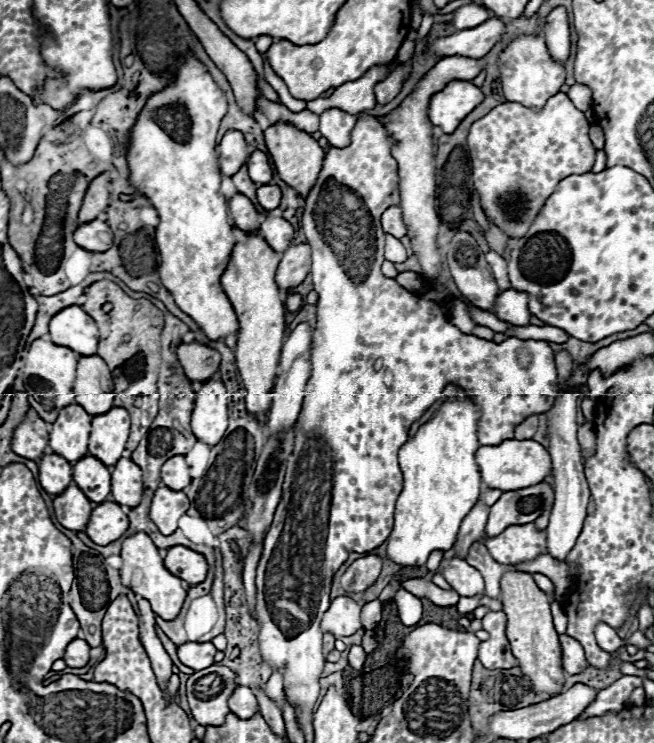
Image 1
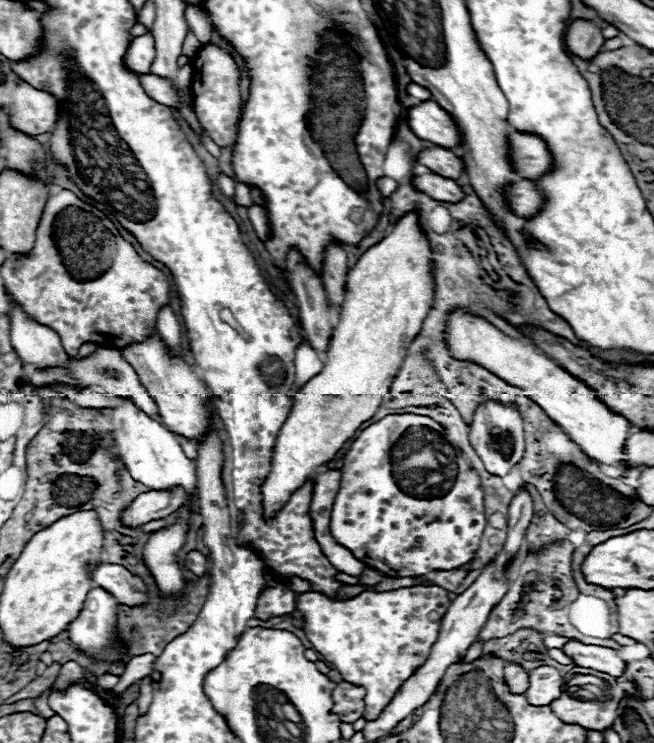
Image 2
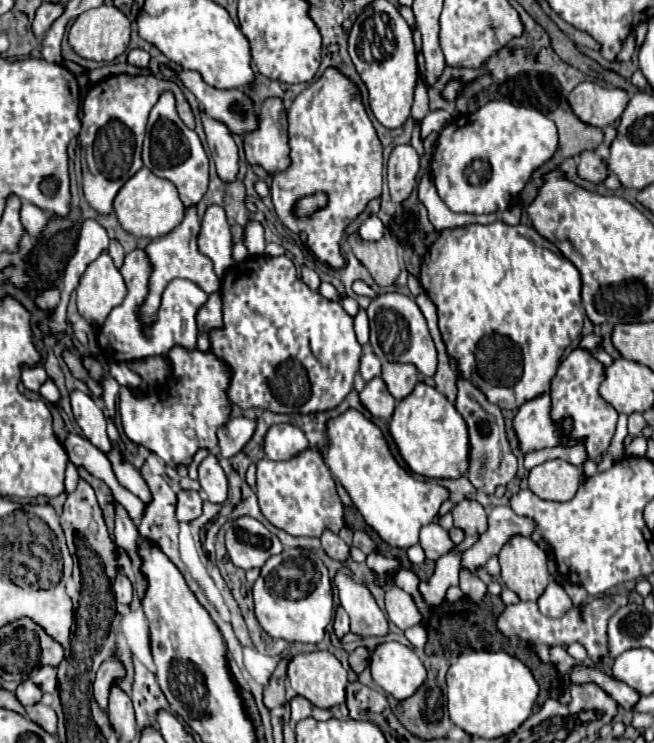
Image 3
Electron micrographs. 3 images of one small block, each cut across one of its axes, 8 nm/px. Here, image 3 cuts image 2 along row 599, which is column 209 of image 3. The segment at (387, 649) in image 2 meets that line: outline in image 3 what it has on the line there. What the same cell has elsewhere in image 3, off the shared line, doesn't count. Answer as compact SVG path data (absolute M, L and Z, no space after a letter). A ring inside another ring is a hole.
M218 292L210 294L208 302L200 308L196 320L198 320L200 332L208 332L208 330L220 326L220 294ZM172 348L168 354L172 364L170 382L164 386L156 386L150 394L138 398L126 386L120 388L120 420L124 434L158 454L168 466L190 464L192 456L198 448L208 448L210 452L218 450L216 430L224 422L228 422L230 404L228 396L224 396L224 388L228 386L228 368L216 360L212 352L184 352L184 348Z

